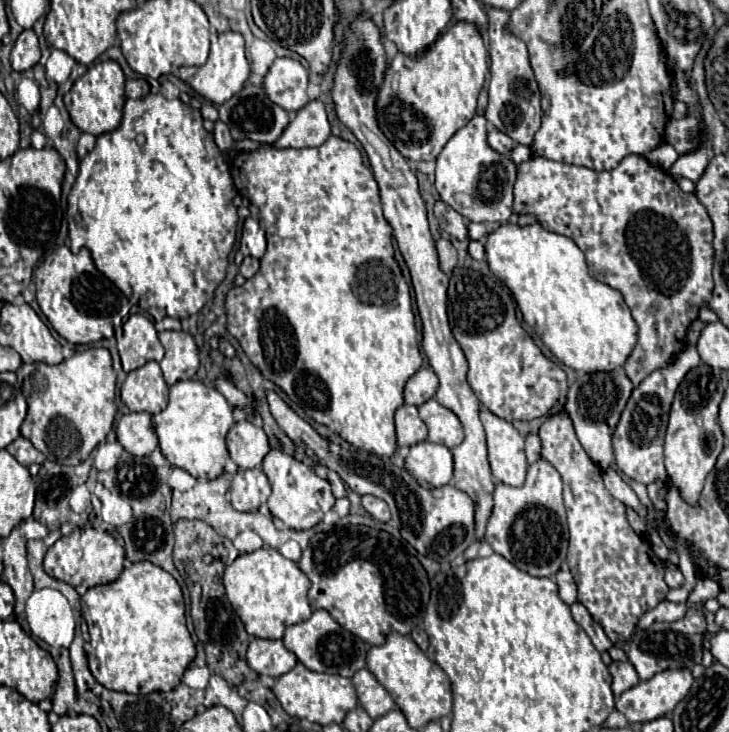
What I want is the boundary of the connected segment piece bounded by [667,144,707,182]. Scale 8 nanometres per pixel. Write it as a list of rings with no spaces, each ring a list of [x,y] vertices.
[[[703,144],[697,152],[679,156],[679,160],[667,170],[667,174],[673,178],[689,178],[697,182],[701,174],[705,172],[705,168],[707,168],[707,154],[705,154],[705,144]]]

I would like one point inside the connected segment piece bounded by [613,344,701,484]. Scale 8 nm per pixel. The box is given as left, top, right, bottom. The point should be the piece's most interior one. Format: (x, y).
(638, 441)

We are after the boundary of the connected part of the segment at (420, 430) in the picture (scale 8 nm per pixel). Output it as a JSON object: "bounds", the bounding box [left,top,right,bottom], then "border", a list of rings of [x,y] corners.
{"bounds":[395,404,427,446],"border":[[[403,404],[395,412],[395,432],[399,446],[413,446],[427,440],[427,426],[419,418],[415,406]]]}

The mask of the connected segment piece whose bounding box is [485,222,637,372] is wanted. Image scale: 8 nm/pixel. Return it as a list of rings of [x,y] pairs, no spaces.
[[[505,222],[487,234],[485,254],[491,272],[515,296],[523,320],[533,326],[533,330],[557,360],[561,360],[565,366],[571,366],[573,370],[583,372],[609,372],[615,366],[623,366],[637,342],[637,326],[627,304],[623,302],[623,296],[611,286],[589,276],[585,254],[579,250],[579,246],[575,246],[571,238],[543,228],[539,222],[529,226]]]

